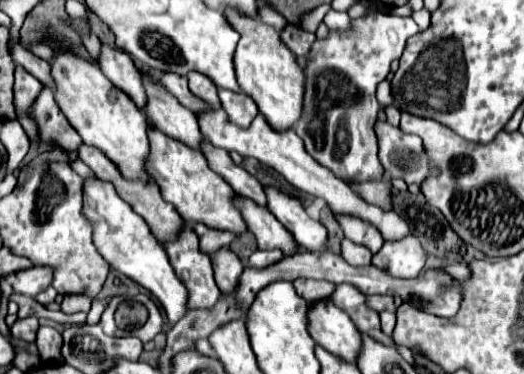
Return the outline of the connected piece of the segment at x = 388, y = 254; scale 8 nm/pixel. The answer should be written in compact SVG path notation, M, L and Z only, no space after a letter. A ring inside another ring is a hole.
M414 235L402 237L400 241L386 241L384 247L372 257L372 265L402 279L418 277L424 263L426 253Z

